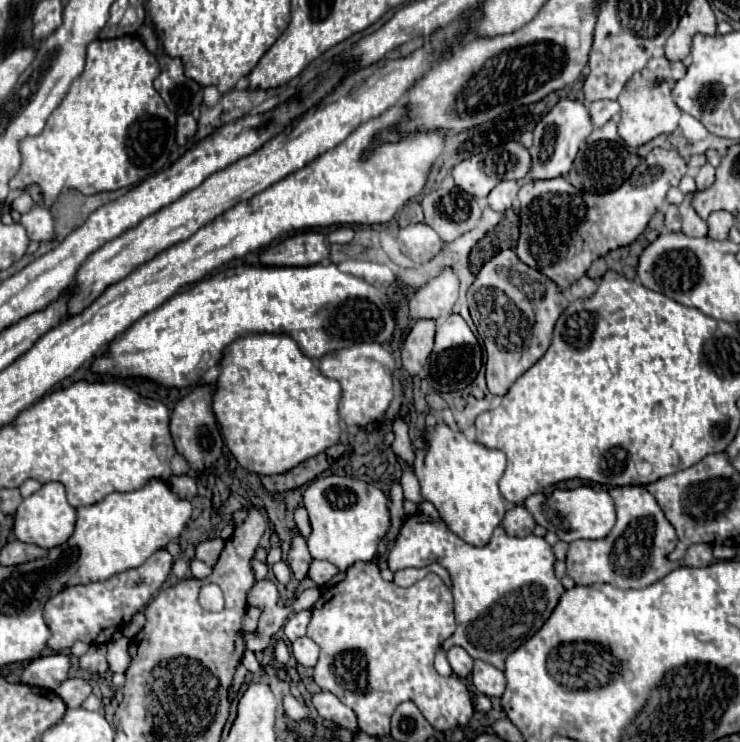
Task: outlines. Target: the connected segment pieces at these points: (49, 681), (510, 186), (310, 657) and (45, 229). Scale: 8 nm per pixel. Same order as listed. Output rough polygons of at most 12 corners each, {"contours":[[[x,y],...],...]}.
{"contours":[[[47,655],[27,665],[25,685],[57,689],[69,679],[69,655]],[[501,181],[489,195],[493,211],[505,211],[517,197],[517,181]],[[309,637],[293,641],[291,651],[297,663],[313,667],[319,645]],[[35,205],[19,221],[31,241],[53,239],[53,215]]]}

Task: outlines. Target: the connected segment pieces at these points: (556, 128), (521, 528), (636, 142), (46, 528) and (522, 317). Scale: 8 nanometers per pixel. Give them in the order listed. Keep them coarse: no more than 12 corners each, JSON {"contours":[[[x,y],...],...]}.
{"contours":[[[559,103],[535,125],[531,179],[569,173],[593,131],[585,103]],[[523,505],[505,513],[503,527],[511,537],[531,535],[535,519]],[[655,57],[627,81],[619,135],[639,147],[677,129],[681,61]],[[45,483],[15,513],[15,537],[43,549],[75,527],[65,487]],[[499,251],[467,291],[505,395],[547,351],[569,305],[547,275]]]}

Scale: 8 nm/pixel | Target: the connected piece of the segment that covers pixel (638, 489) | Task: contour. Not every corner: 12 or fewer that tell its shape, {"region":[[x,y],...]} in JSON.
{"region":[[645,485],[609,489],[617,521],[571,541],[577,585],[643,589],[677,567],[707,567],[713,547],[667,555],[677,533]]}

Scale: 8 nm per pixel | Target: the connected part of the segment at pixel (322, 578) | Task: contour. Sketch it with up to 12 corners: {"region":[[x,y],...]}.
{"region":[[313,561],[309,577],[323,585],[335,573],[337,565],[329,561]]}

